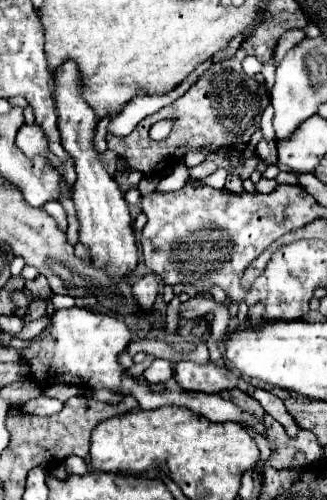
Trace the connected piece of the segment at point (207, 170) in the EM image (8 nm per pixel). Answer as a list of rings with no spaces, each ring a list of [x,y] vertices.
[[[204,160],[202,164],[198,164],[198,166],[192,166],[188,172],[190,172],[190,176],[192,176],[192,178],[204,180],[204,178],[206,178],[206,176],[210,176],[212,172],[216,172],[216,164],[214,164],[212,160]]]

